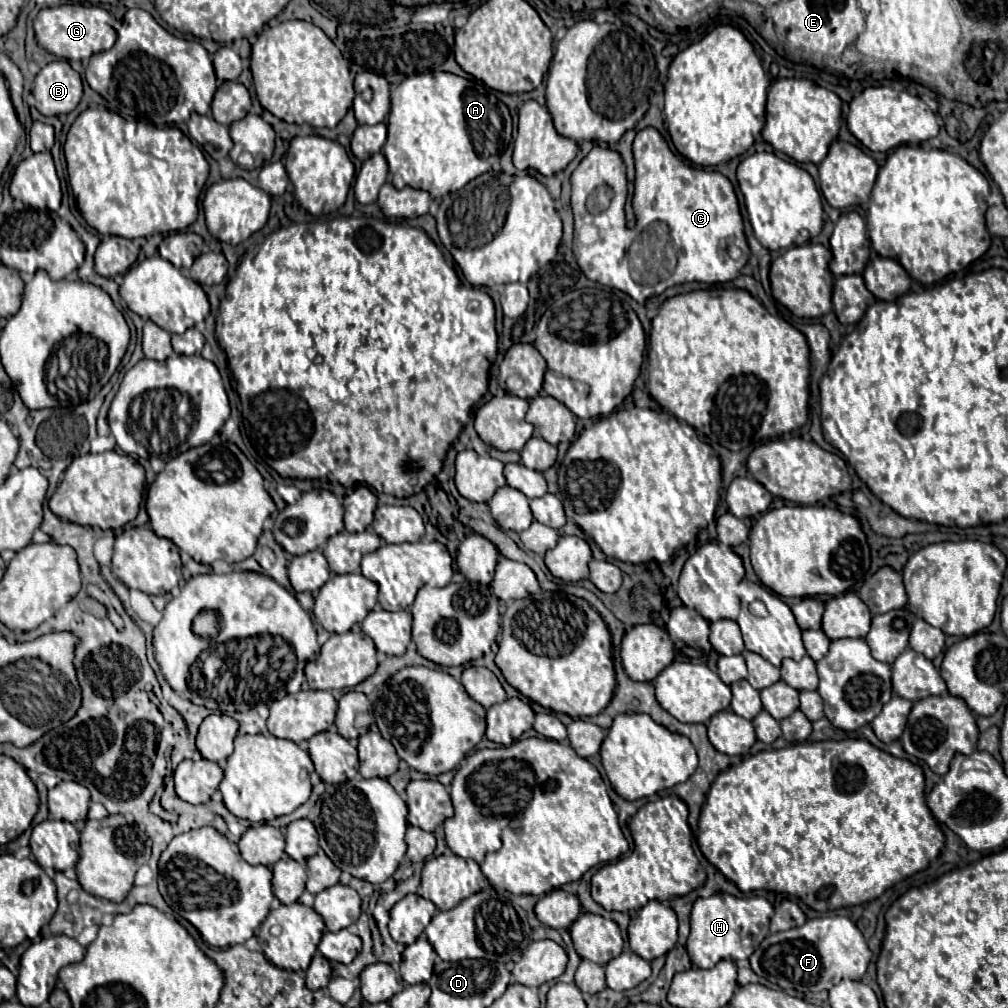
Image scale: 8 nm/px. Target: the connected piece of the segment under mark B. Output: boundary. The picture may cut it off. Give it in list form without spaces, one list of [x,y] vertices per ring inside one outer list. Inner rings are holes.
[[[53,61],[49,65],[45,65],[33,83],[33,97],[37,99],[35,107],[43,113],[43,115],[63,115],[63,113],[71,113],[83,95],[83,83],[77,71],[71,69],[71,65],[67,61]]]

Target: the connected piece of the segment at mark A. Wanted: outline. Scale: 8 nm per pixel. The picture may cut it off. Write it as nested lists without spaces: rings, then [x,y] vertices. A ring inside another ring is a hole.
[[[421,73],[403,79],[391,91],[387,131],[383,155],[389,163],[393,185],[397,189],[403,189],[405,185],[419,187],[429,191],[433,199],[439,199],[451,191],[459,191],[471,179],[487,173],[493,163],[499,161],[501,153],[511,141],[511,115],[507,105],[497,99],[495,91],[477,79],[465,79],[453,73]]]

